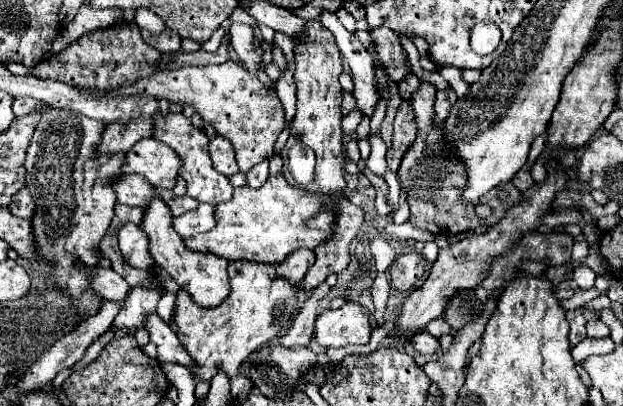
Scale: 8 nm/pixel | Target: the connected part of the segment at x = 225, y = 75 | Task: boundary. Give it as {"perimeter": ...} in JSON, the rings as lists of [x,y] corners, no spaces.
{"perimeter":[[[233,23],[230,27],[232,46],[239,59],[225,61],[215,67],[179,67],[179,69],[157,71],[147,79],[137,79],[133,85],[123,85],[115,91],[109,91],[109,97],[125,97],[125,95],[151,95],[161,97],[171,103],[179,103],[181,107],[191,105],[197,107],[197,113],[205,123],[209,123],[217,135],[227,137],[233,143],[235,159],[239,169],[245,173],[255,163],[271,159],[273,145],[283,131],[283,105],[275,93],[275,89],[265,87],[257,79],[257,71],[263,67],[263,57],[256,53],[253,42],[255,33],[249,25]]]}

